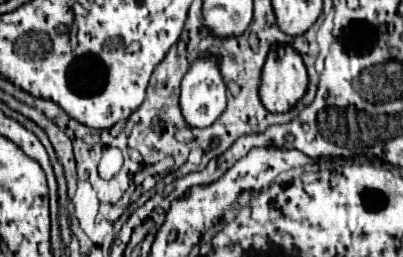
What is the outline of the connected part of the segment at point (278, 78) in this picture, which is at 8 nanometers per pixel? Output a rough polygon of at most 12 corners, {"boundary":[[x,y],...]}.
{"boundary":[[291,46],[269,54],[259,86],[269,112],[289,112],[309,78]]}

